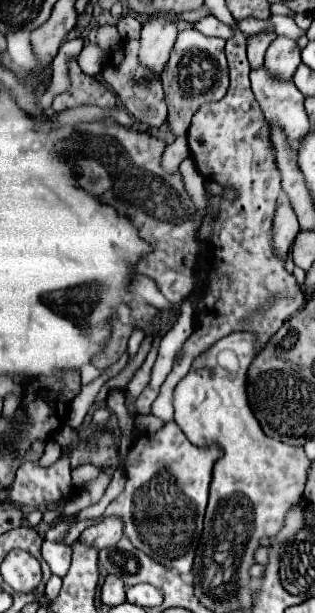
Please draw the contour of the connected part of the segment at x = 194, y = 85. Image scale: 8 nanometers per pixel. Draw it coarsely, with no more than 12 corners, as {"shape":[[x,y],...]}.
{"shape":[[179,33],[161,75],[167,123],[187,133],[229,87],[223,39]]}

